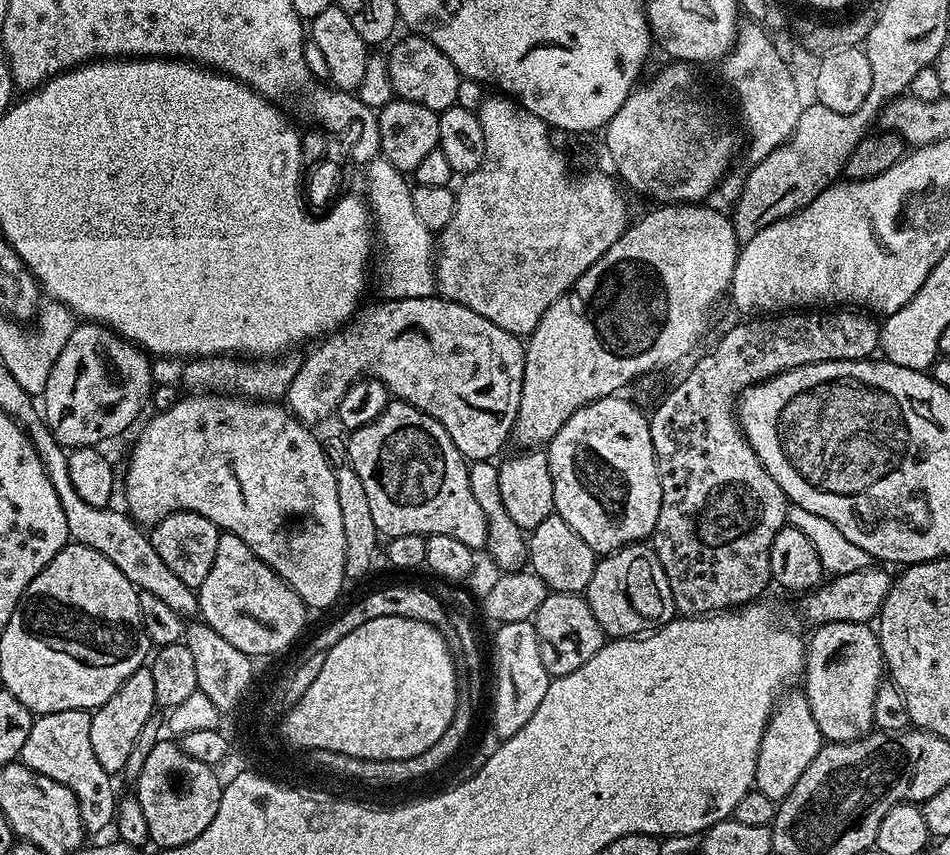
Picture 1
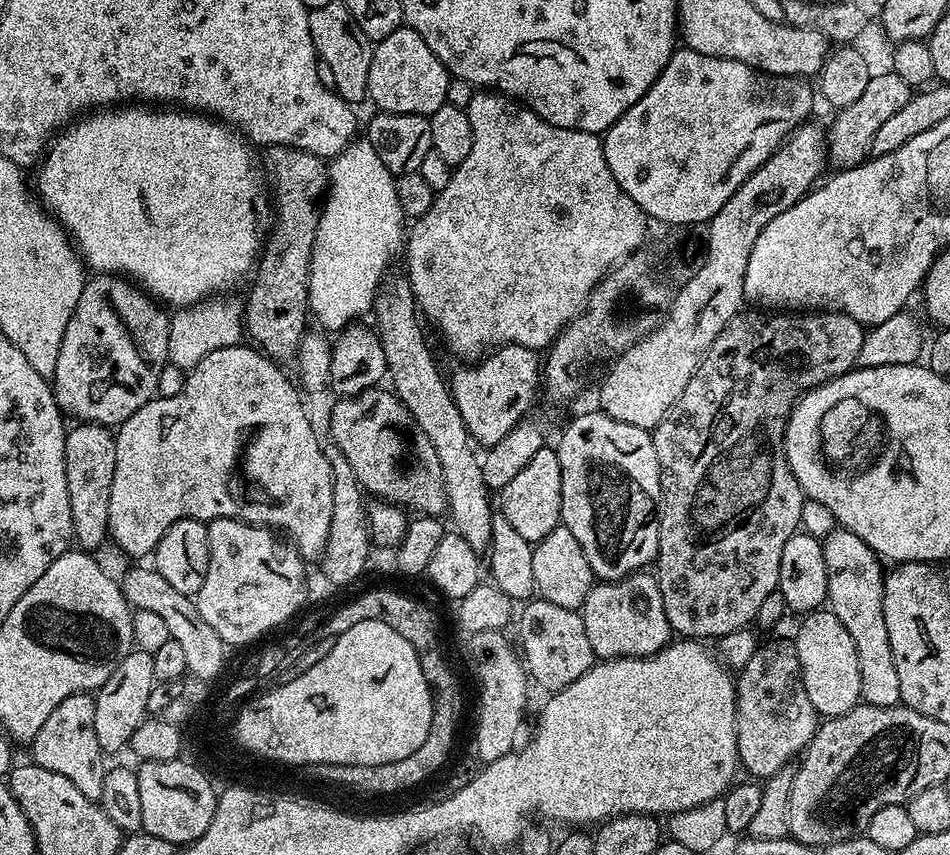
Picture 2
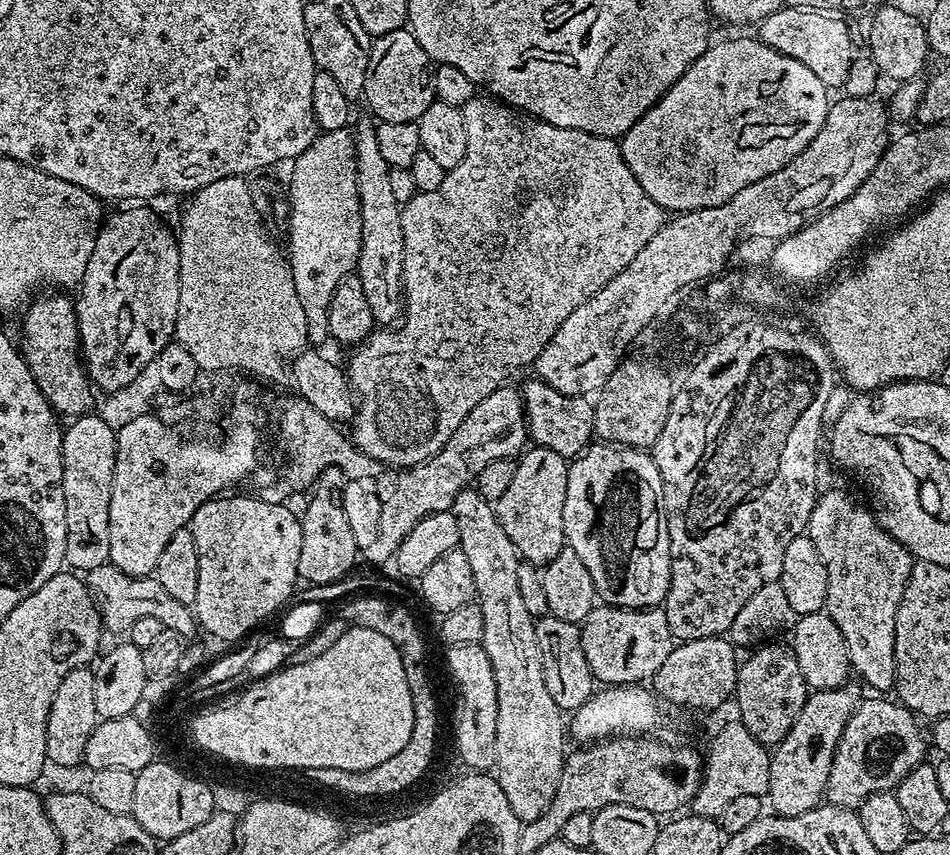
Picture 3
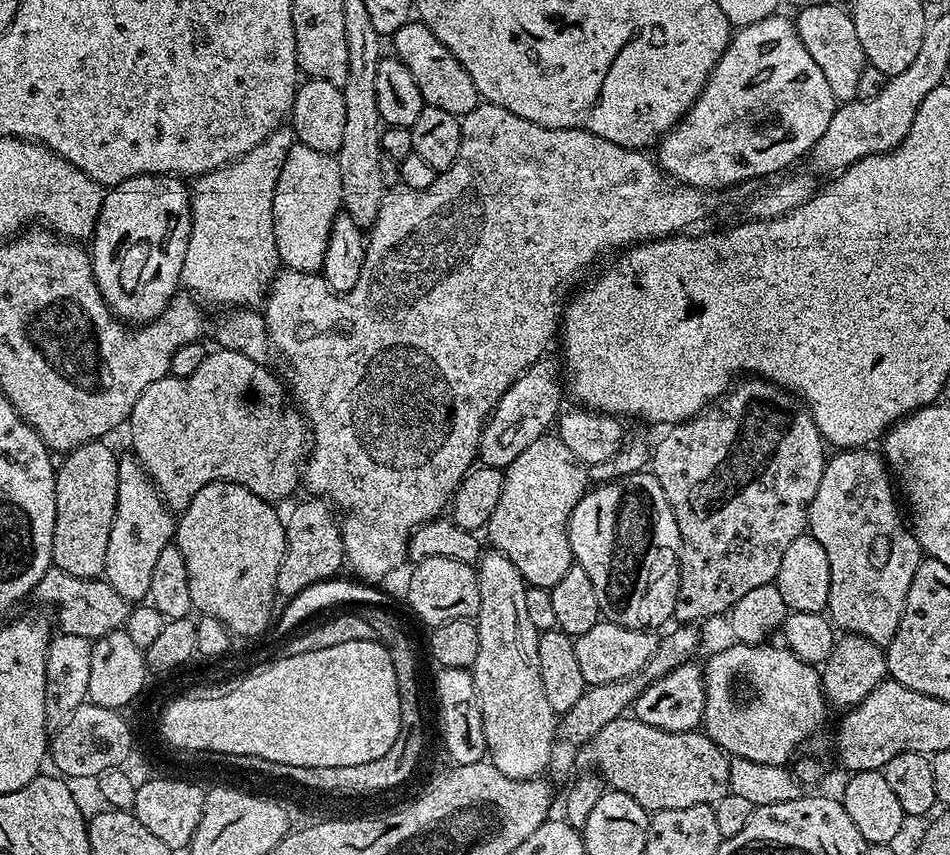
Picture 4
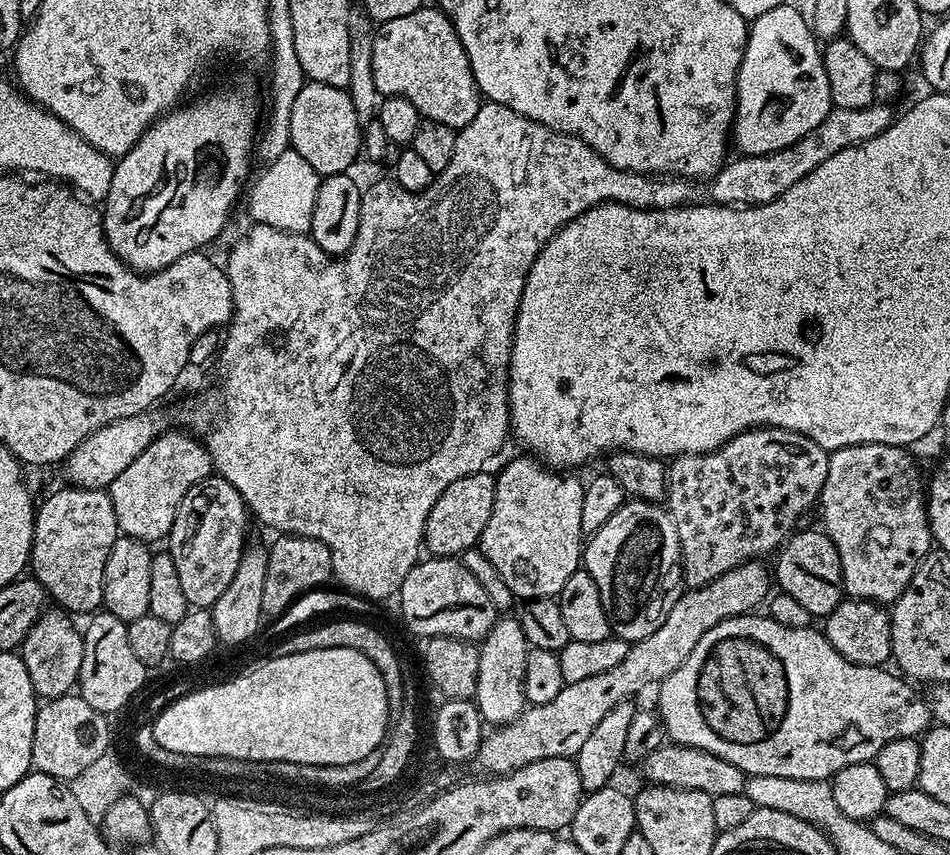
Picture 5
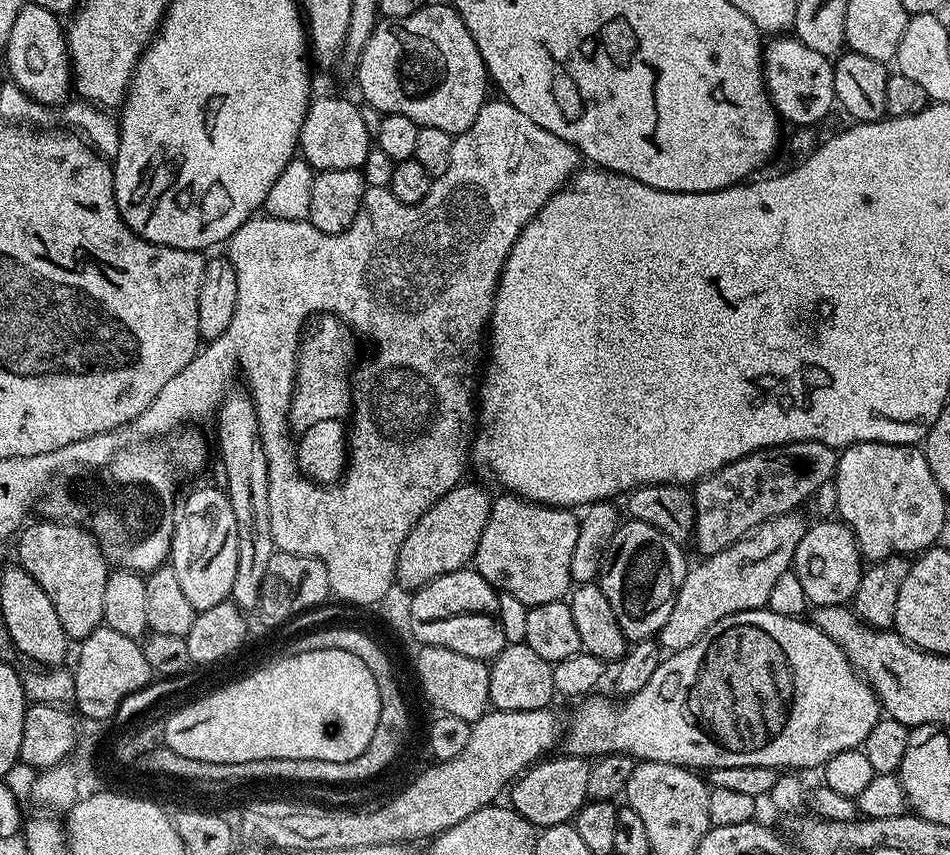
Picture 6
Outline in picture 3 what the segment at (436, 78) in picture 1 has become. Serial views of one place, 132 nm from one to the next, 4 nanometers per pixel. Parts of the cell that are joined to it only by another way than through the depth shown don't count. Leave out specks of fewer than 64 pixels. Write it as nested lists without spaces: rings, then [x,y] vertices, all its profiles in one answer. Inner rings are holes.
[[[407,27],[390,30],[390,34],[382,34],[372,40],[370,56],[372,61],[366,70],[362,100],[363,103],[368,103],[369,110],[373,112],[371,115],[381,124],[386,122],[416,123],[416,119],[426,111],[426,106],[430,106],[434,99],[434,68],[426,50],[418,46],[418,38],[414,38],[414,34]]]

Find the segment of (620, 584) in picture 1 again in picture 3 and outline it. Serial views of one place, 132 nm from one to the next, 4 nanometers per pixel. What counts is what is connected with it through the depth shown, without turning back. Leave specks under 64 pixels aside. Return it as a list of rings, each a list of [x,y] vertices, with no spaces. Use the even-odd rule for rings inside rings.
[[[597,606],[580,625],[582,638],[582,654],[586,654],[586,662],[590,666],[593,677],[601,680],[604,686],[636,686],[641,682],[651,681],[655,672],[662,667],[674,647],[674,637],[666,622],[663,607],[659,608],[613,608]]]

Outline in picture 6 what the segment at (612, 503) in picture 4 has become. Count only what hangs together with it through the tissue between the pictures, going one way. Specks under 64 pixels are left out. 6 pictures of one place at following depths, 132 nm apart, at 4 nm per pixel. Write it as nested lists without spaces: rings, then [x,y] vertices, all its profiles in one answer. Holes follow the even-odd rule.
[[[629,519],[616,529],[610,546],[604,551],[598,583],[629,641],[655,637],[666,626],[670,610],[674,610],[674,598],[690,567],[680,548],[683,547],[662,534],[662,530],[641,520]]]

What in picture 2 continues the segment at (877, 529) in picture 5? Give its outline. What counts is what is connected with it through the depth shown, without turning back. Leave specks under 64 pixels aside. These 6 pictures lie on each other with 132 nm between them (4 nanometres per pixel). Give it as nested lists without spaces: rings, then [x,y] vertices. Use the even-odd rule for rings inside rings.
[[[839,526],[832,529],[832,533],[823,537],[824,557],[828,567],[828,599],[827,607],[846,626],[850,638],[854,641],[854,648],[858,653],[859,666],[859,690],[861,701],[874,706],[898,706],[901,701],[901,687],[899,685],[898,670],[894,667],[894,658],[890,649],[890,636],[886,634],[886,614],[882,610],[884,601],[884,578],[885,569],[880,569],[882,565],[881,557],[876,555],[858,534],[848,531],[847,528]]]

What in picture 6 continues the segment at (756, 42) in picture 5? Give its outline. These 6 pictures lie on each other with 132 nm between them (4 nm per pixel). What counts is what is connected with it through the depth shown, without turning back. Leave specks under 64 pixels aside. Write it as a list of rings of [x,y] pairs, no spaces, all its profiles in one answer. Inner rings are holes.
[[[795,35],[773,40],[776,41],[764,48],[764,80],[768,84],[768,94],[785,121],[800,124],[796,126],[812,126],[808,124],[820,121],[835,105],[833,63],[829,57],[802,45]]]

